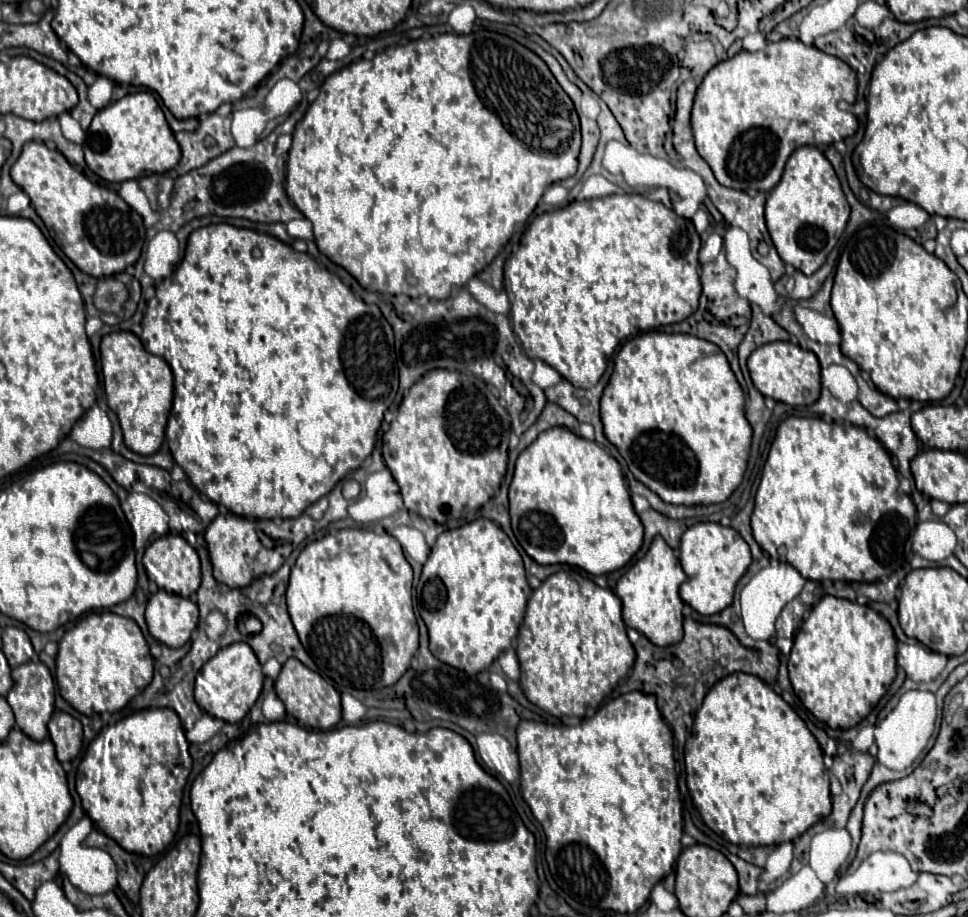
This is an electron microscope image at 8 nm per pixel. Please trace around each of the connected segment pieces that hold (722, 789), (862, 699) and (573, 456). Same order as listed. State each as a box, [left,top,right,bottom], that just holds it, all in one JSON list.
[[685,674,831,846],[789,594,897,728],[509,426,643,576]]

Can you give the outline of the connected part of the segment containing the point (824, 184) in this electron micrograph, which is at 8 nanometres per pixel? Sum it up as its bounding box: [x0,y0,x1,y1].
[765,146,849,276]

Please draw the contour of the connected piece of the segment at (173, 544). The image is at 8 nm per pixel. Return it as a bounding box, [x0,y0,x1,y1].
[143,532,201,598]

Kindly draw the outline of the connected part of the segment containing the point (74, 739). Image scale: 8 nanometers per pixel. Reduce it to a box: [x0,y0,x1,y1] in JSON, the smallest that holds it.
[49,712,83,762]

